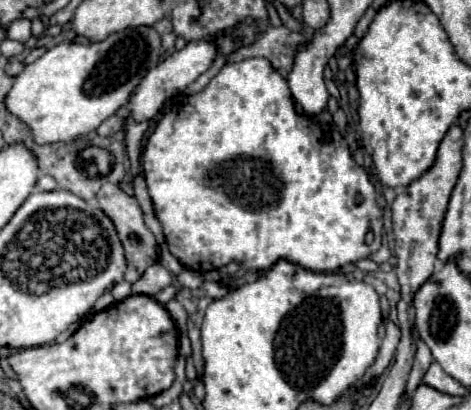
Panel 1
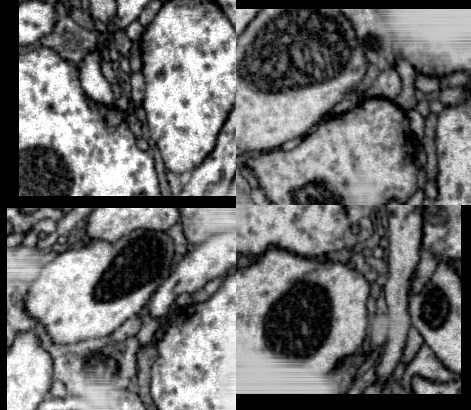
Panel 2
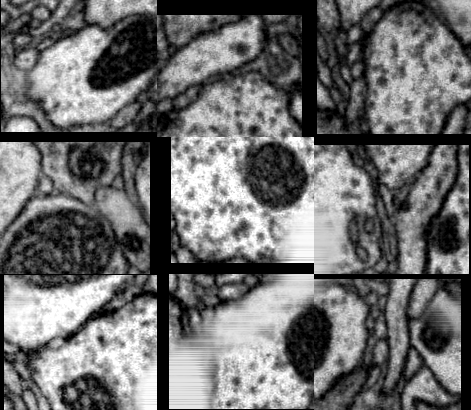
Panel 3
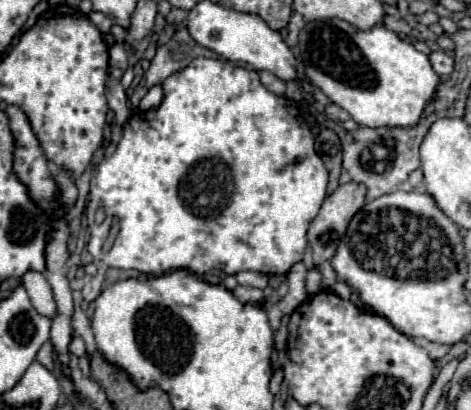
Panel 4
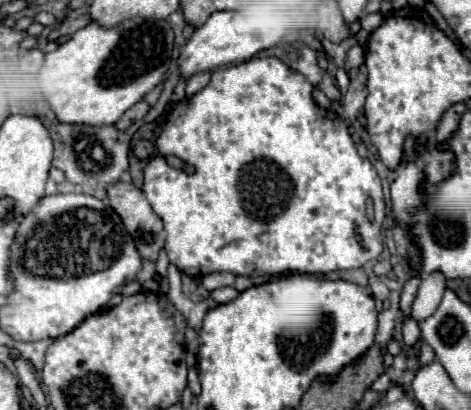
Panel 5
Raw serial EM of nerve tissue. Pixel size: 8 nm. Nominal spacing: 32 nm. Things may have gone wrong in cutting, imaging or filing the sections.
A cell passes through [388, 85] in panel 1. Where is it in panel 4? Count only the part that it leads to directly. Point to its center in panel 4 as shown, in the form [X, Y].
[55, 72]

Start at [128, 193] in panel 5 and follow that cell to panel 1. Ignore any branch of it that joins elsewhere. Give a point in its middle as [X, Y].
[140, 248]

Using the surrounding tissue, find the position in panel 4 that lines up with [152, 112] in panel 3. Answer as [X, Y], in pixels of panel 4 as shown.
[319, 117]

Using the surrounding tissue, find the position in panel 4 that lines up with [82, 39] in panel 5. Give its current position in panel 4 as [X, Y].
[388, 39]

